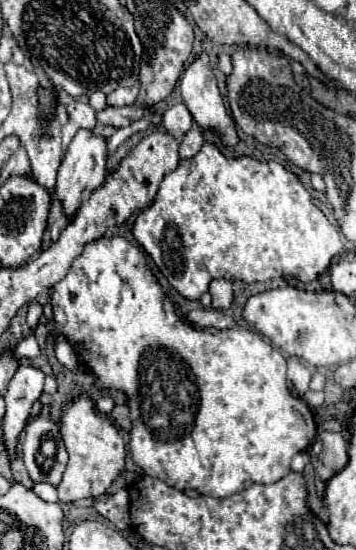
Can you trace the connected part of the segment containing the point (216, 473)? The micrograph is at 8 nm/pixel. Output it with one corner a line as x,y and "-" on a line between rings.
103,237
97,239
93,243
87,243
83,253
73,261
69,273
51,287
51,303
53,303
53,313
55,313
55,333
63,333
69,341
69,345
73,347
73,351
83,359
83,363
89,367
89,371
97,377
97,385
101,389
123,389
129,397
129,407
131,407
131,441
129,441
129,453
135,461
135,465
139,465
147,475
161,479
163,483
167,483
169,487
175,487
179,491
187,491
187,489
195,489
203,495
209,497
229,497
237,491
247,489
249,485
255,483
277,483
279,479
283,479
283,475
291,473
291,459
293,455
307,451
309,445
313,443
315,435
317,435
317,425
313,419
313,413
309,411
307,403
299,397
295,397
289,389
287,389
287,381
285,381
285,357
283,353
271,345
271,341
267,341
261,333
251,331
247,327
229,327
229,329
221,329
217,333
209,333
205,329
197,329
185,321
181,321
181,317
175,311
175,305
167,299
167,295
163,293
161,285
157,283
155,275
151,273
151,269
147,267
145,259
143,259
143,251
135,245
131,245
127,239
123,237

